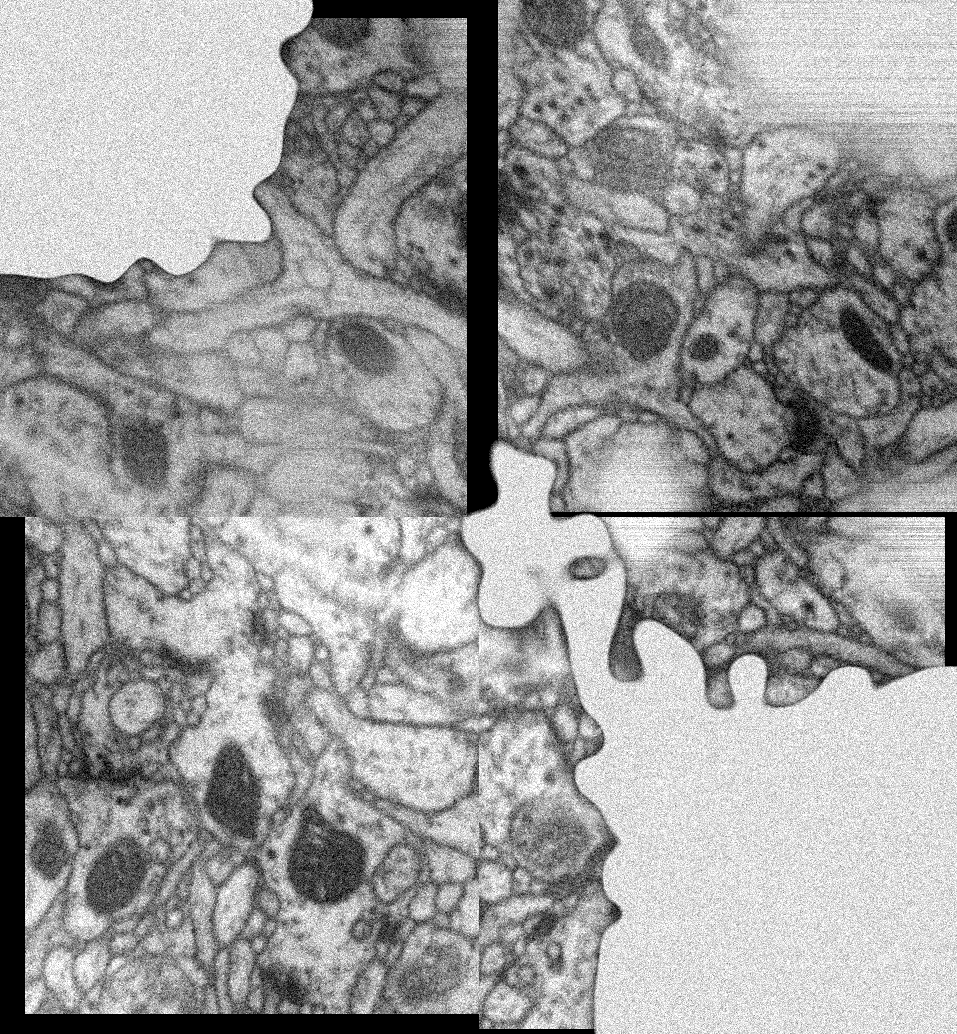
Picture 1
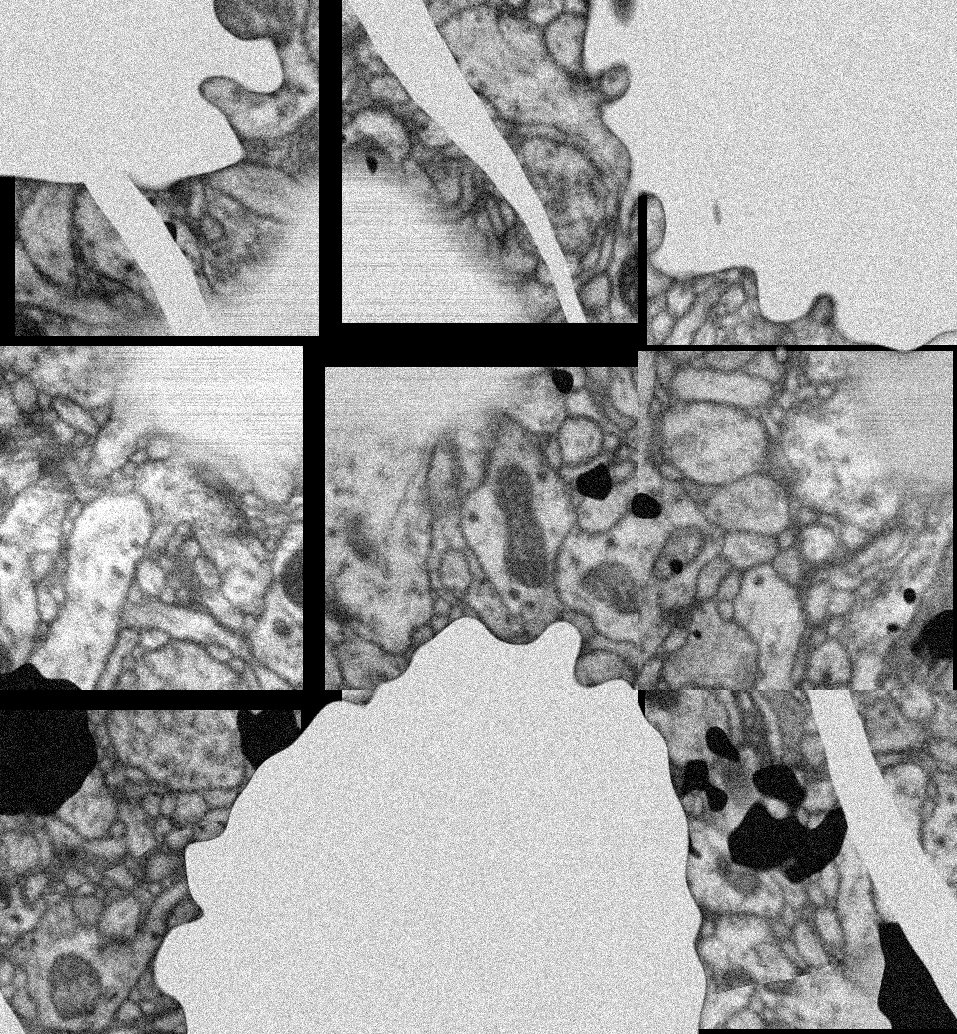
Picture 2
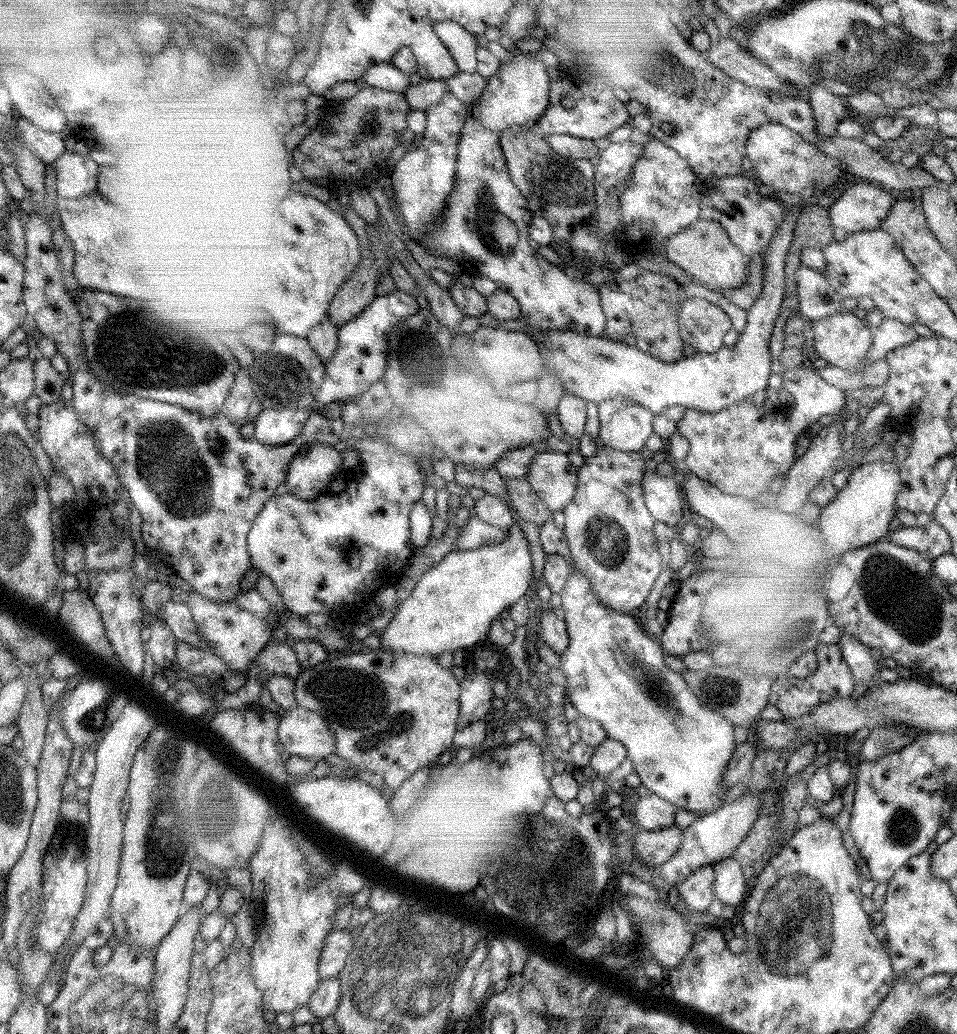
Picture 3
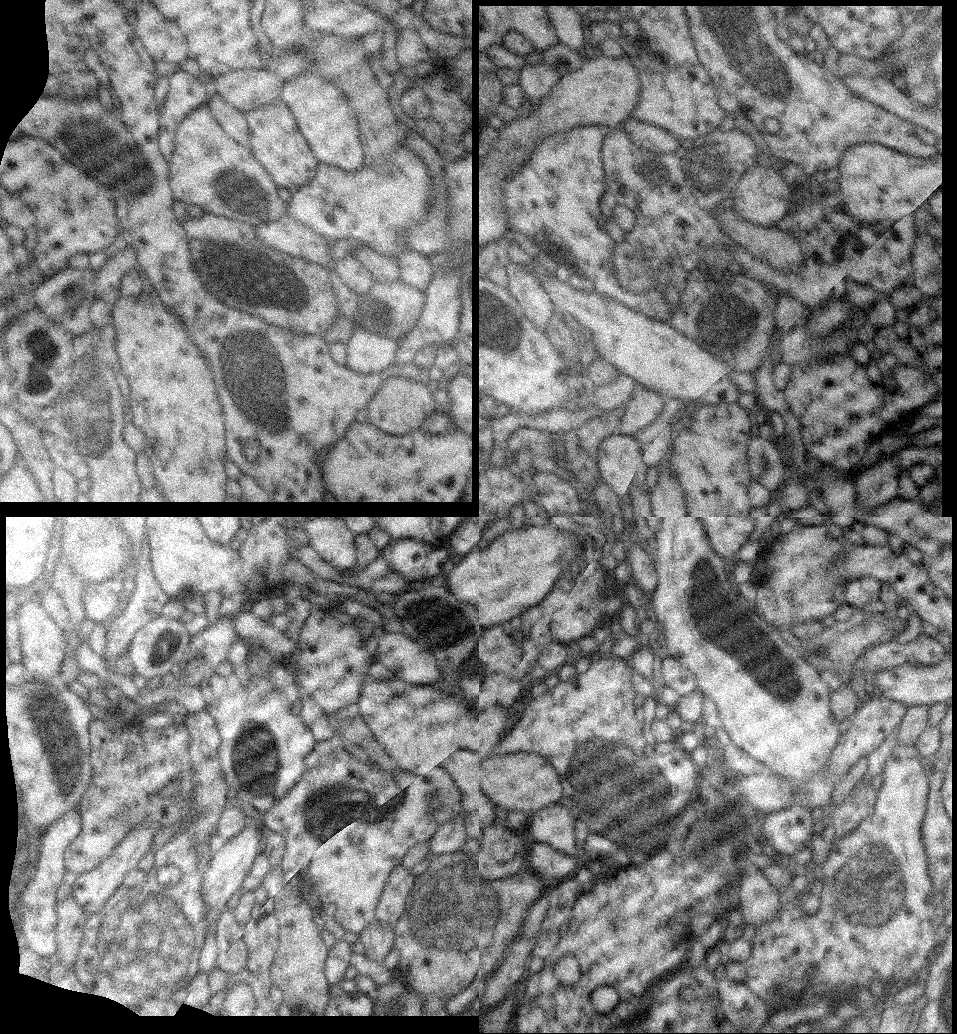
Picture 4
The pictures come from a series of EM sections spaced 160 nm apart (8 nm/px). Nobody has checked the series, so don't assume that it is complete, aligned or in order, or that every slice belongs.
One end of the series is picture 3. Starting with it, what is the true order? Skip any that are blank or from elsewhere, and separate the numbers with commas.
3, 4, 1, 2

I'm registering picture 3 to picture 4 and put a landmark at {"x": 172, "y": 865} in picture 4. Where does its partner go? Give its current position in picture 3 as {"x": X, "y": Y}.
{"x": 132, "y": 934}

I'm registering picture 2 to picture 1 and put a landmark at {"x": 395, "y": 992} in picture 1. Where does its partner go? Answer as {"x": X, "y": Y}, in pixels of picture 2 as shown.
{"x": 669, "y": 674}

